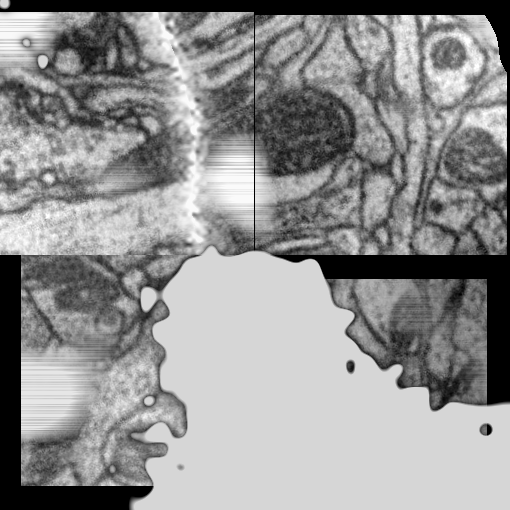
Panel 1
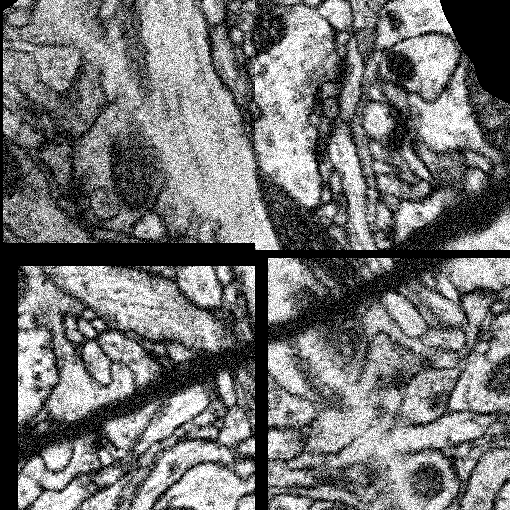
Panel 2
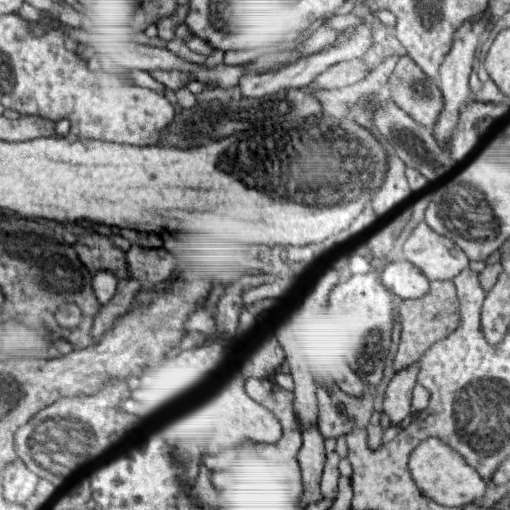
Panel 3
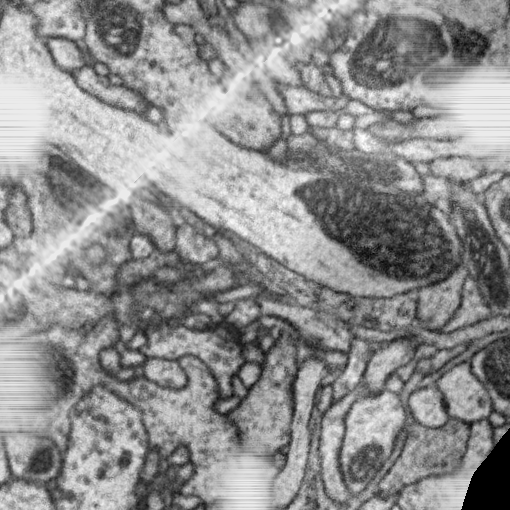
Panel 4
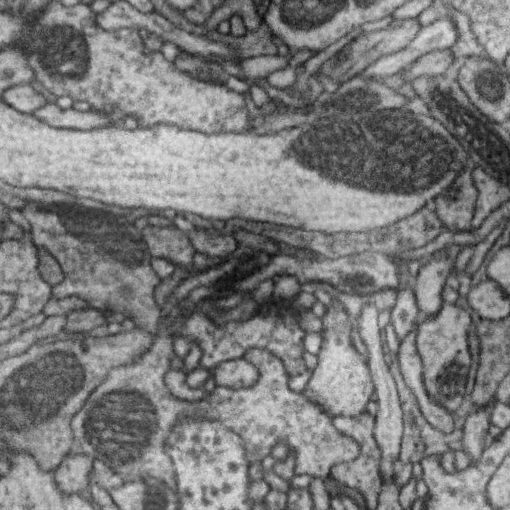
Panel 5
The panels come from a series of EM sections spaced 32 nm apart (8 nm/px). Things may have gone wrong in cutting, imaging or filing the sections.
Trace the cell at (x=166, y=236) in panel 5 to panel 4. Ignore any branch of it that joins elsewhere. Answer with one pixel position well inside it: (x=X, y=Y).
(x=150, y=220)

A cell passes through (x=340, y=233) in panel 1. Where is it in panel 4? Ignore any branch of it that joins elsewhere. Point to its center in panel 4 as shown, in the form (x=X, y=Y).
(x=360, y=352)

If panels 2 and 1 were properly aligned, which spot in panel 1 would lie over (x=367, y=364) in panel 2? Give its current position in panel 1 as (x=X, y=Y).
(x=332, y=90)

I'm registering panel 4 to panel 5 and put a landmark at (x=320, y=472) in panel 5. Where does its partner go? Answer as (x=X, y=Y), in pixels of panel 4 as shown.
(x=204, y=498)

